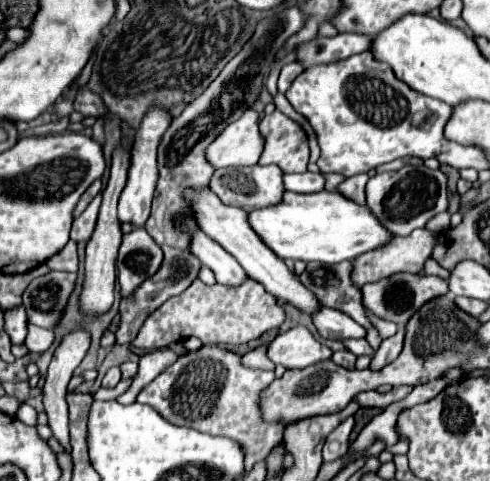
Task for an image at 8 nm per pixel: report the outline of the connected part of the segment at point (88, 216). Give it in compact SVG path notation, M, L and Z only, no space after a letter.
M96 195L92 199L92 203L86 207L86 211L74 219L74 225L72 225L72 239L78 243L78 241L88 241L94 227L96 227L96 219L98 219L98 209L100 209L100 195Z

